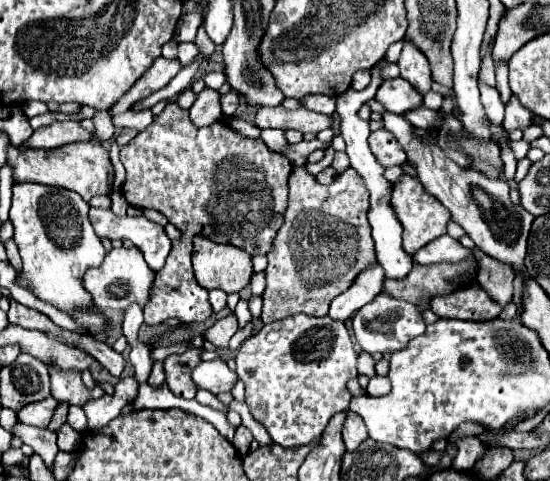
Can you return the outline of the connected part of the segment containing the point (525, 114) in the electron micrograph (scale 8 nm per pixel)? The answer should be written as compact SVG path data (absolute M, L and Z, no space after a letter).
M515 94L511 96L511 100L505 104L505 120L503 120L503 130L513 132L513 130L525 130L533 124L533 112L525 110L525 106L521 106L521 102L515 98Z

